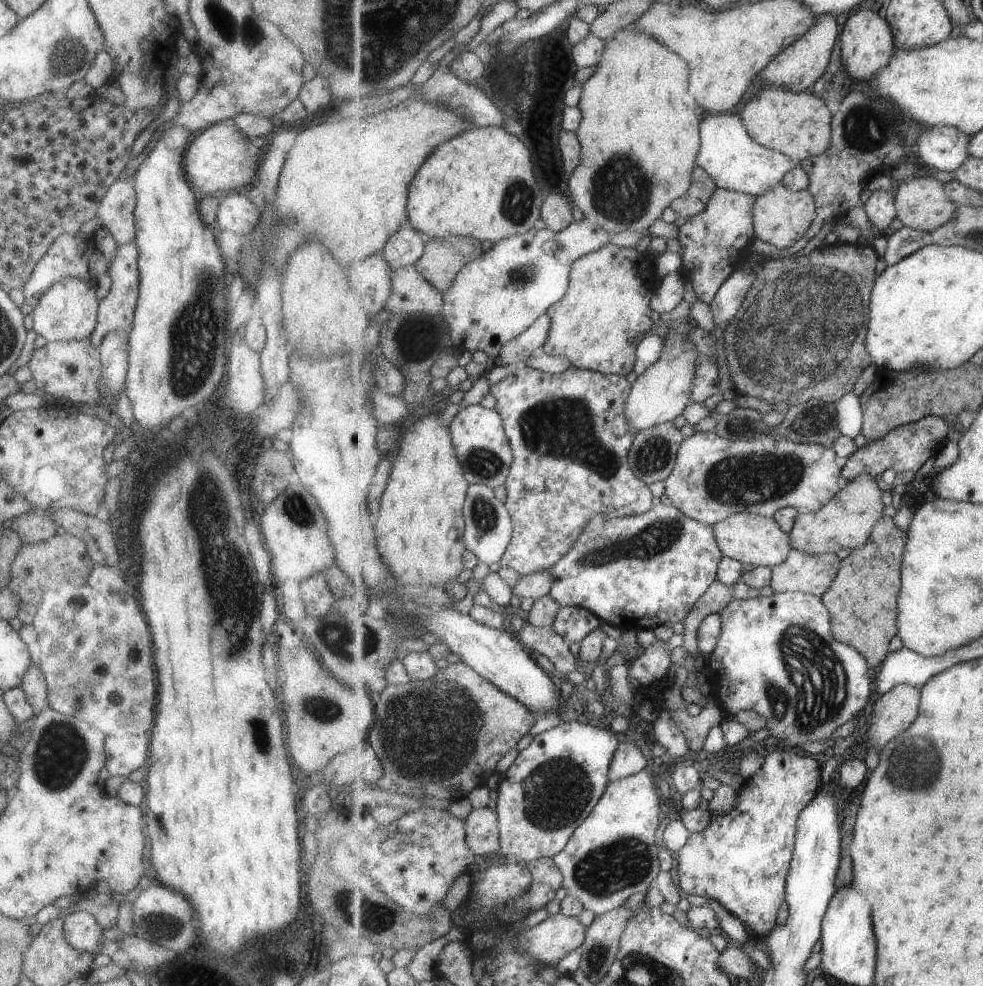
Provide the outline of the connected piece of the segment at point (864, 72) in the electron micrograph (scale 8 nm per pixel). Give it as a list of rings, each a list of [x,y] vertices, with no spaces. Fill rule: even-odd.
[[[861,10],[854,13],[843,28],[841,38],[843,45],[842,58],[847,72],[856,80],[870,82],[883,68],[886,68],[898,54],[897,36],[887,17],[882,18],[874,10]]]

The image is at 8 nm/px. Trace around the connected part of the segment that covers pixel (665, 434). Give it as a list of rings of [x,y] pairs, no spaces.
[[[675,421],[644,429],[636,434],[629,457],[638,476],[649,485],[658,482],[658,480],[666,480],[676,468],[679,461],[679,450],[686,439],[687,436],[683,433],[683,429]]]

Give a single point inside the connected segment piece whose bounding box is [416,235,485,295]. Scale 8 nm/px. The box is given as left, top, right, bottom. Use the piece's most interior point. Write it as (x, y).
(444, 259)

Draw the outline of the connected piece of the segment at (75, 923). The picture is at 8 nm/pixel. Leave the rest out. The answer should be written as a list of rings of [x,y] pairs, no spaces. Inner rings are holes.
[[[68,909],[63,919],[63,931],[68,944],[77,951],[90,953],[94,957],[100,953],[103,928],[88,911]]]

